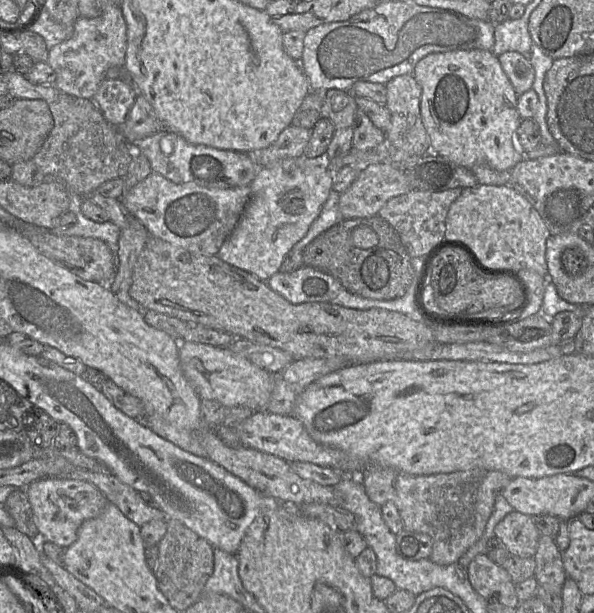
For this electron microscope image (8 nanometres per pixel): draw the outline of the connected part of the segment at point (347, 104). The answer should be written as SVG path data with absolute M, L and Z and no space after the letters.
M338 89L325 92L323 116L329 118L336 129L353 127L357 109L355 97L350 92Z

